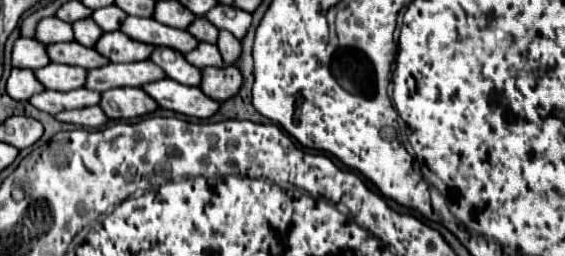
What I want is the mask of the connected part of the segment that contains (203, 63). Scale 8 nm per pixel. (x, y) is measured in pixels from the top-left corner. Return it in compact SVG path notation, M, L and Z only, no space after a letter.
M201 42L201 44L199 44L191 54L187 54L185 58L187 58L187 62L191 62L191 64L197 66L197 68L207 68L207 66L217 66L217 68L221 68L221 66L223 66L221 54L219 54L219 50L217 50L215 44L205 44L205 42Z

